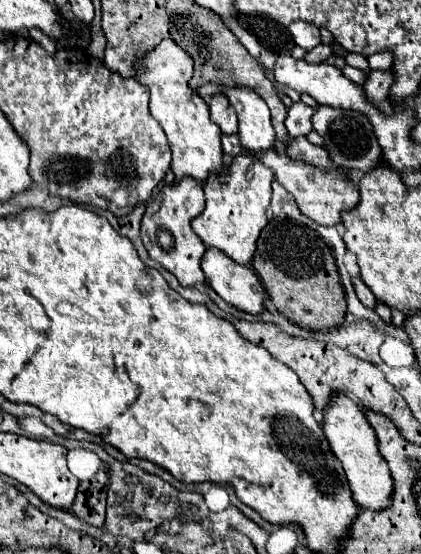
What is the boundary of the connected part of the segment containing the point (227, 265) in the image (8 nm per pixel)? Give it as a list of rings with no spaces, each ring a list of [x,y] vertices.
[[[208,247],[202,257],[202,271],[210,287],[230,305],[252,315],[264,309],[266,291],[248,265],[232,261],[216,247]]]

